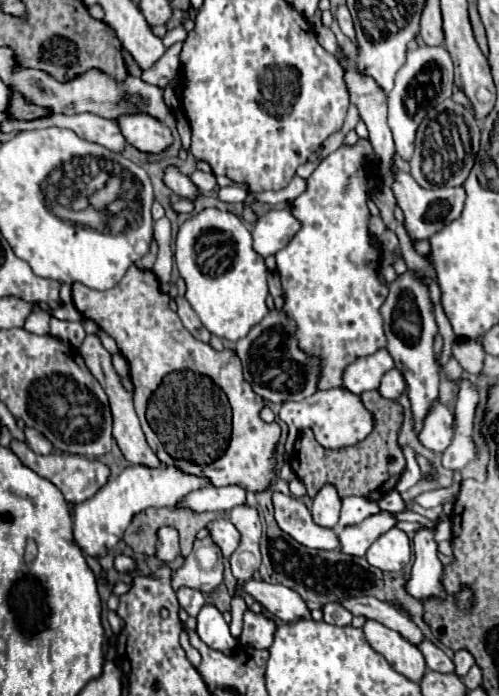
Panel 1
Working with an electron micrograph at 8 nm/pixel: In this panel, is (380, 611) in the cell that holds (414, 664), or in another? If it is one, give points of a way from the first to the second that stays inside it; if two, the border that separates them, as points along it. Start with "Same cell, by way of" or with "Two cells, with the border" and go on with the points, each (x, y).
Two cells, with the border (367, 620), (373, 619), (383, 623), (386, 627), (400, 633), (412, 645), (418, 646)

